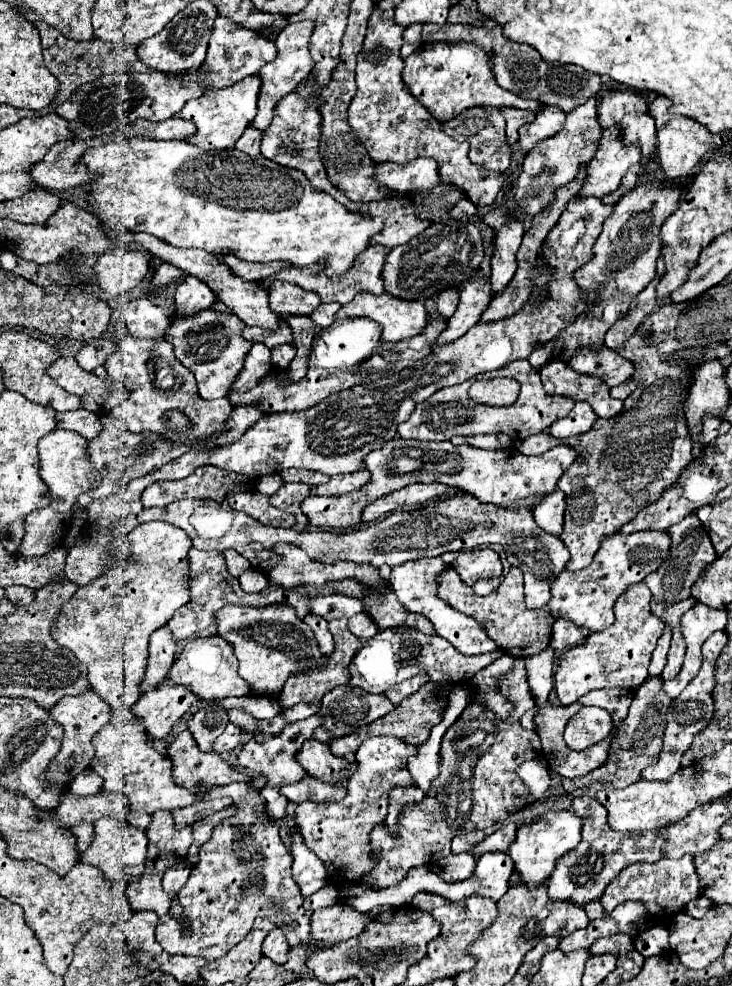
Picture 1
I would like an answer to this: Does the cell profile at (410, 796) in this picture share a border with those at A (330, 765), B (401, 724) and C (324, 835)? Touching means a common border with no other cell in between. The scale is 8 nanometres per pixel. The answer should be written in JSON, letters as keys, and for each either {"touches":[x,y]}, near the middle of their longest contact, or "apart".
{"A":"apart","B":"apart","C":{"touches":[389,793]}}

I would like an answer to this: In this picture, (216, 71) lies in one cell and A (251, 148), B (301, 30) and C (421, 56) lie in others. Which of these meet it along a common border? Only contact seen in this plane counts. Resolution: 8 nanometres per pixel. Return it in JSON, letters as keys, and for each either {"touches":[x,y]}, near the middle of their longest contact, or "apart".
{"A":"apart","B":{"touches":[271,59]},"C":"apart"}

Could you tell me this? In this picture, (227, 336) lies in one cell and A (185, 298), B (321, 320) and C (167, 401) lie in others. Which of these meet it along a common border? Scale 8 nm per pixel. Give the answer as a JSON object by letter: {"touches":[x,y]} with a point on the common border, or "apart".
{"A":{"touches":[191,315]},"B":"apart","C":{"touches":[192,373]}}

